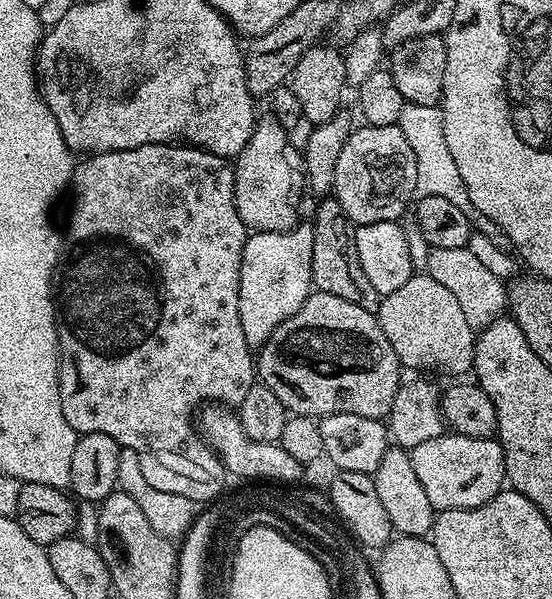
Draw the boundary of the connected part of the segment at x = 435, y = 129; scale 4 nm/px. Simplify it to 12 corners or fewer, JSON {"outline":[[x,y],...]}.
{"outline":[[406,103],[398,129],[415,153],[418,196],[481,219],[447,149],[440,106]]}

